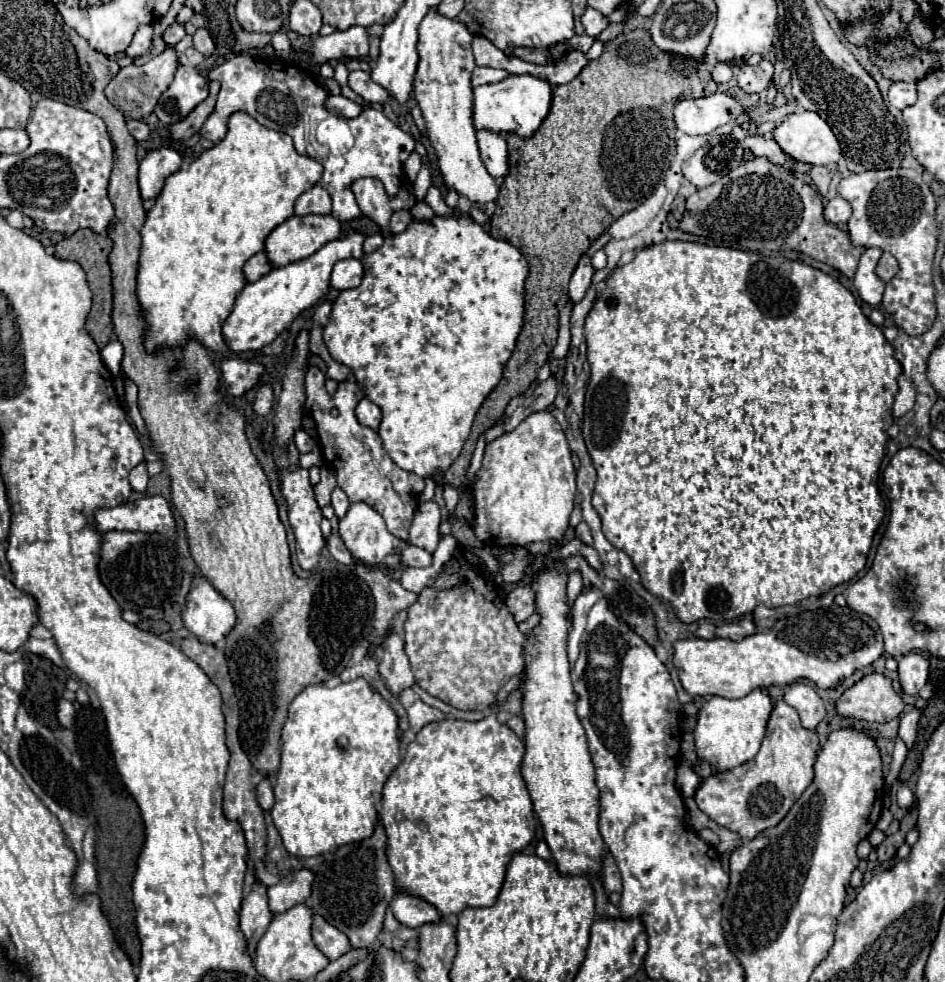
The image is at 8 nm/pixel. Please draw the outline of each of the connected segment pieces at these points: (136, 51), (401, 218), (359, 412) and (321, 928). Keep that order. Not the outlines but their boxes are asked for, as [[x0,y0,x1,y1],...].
[[125,25,153,57],[389,211,413,233],[355,397,381,429],[311,915,351,961]]

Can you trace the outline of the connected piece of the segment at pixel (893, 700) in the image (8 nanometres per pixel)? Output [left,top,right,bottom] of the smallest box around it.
[835,673,905,723]

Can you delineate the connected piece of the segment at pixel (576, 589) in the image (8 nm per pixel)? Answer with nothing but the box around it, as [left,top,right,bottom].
[567,571,583,603]

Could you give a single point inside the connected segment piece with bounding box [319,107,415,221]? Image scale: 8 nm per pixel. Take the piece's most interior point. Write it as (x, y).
(381, 148)

